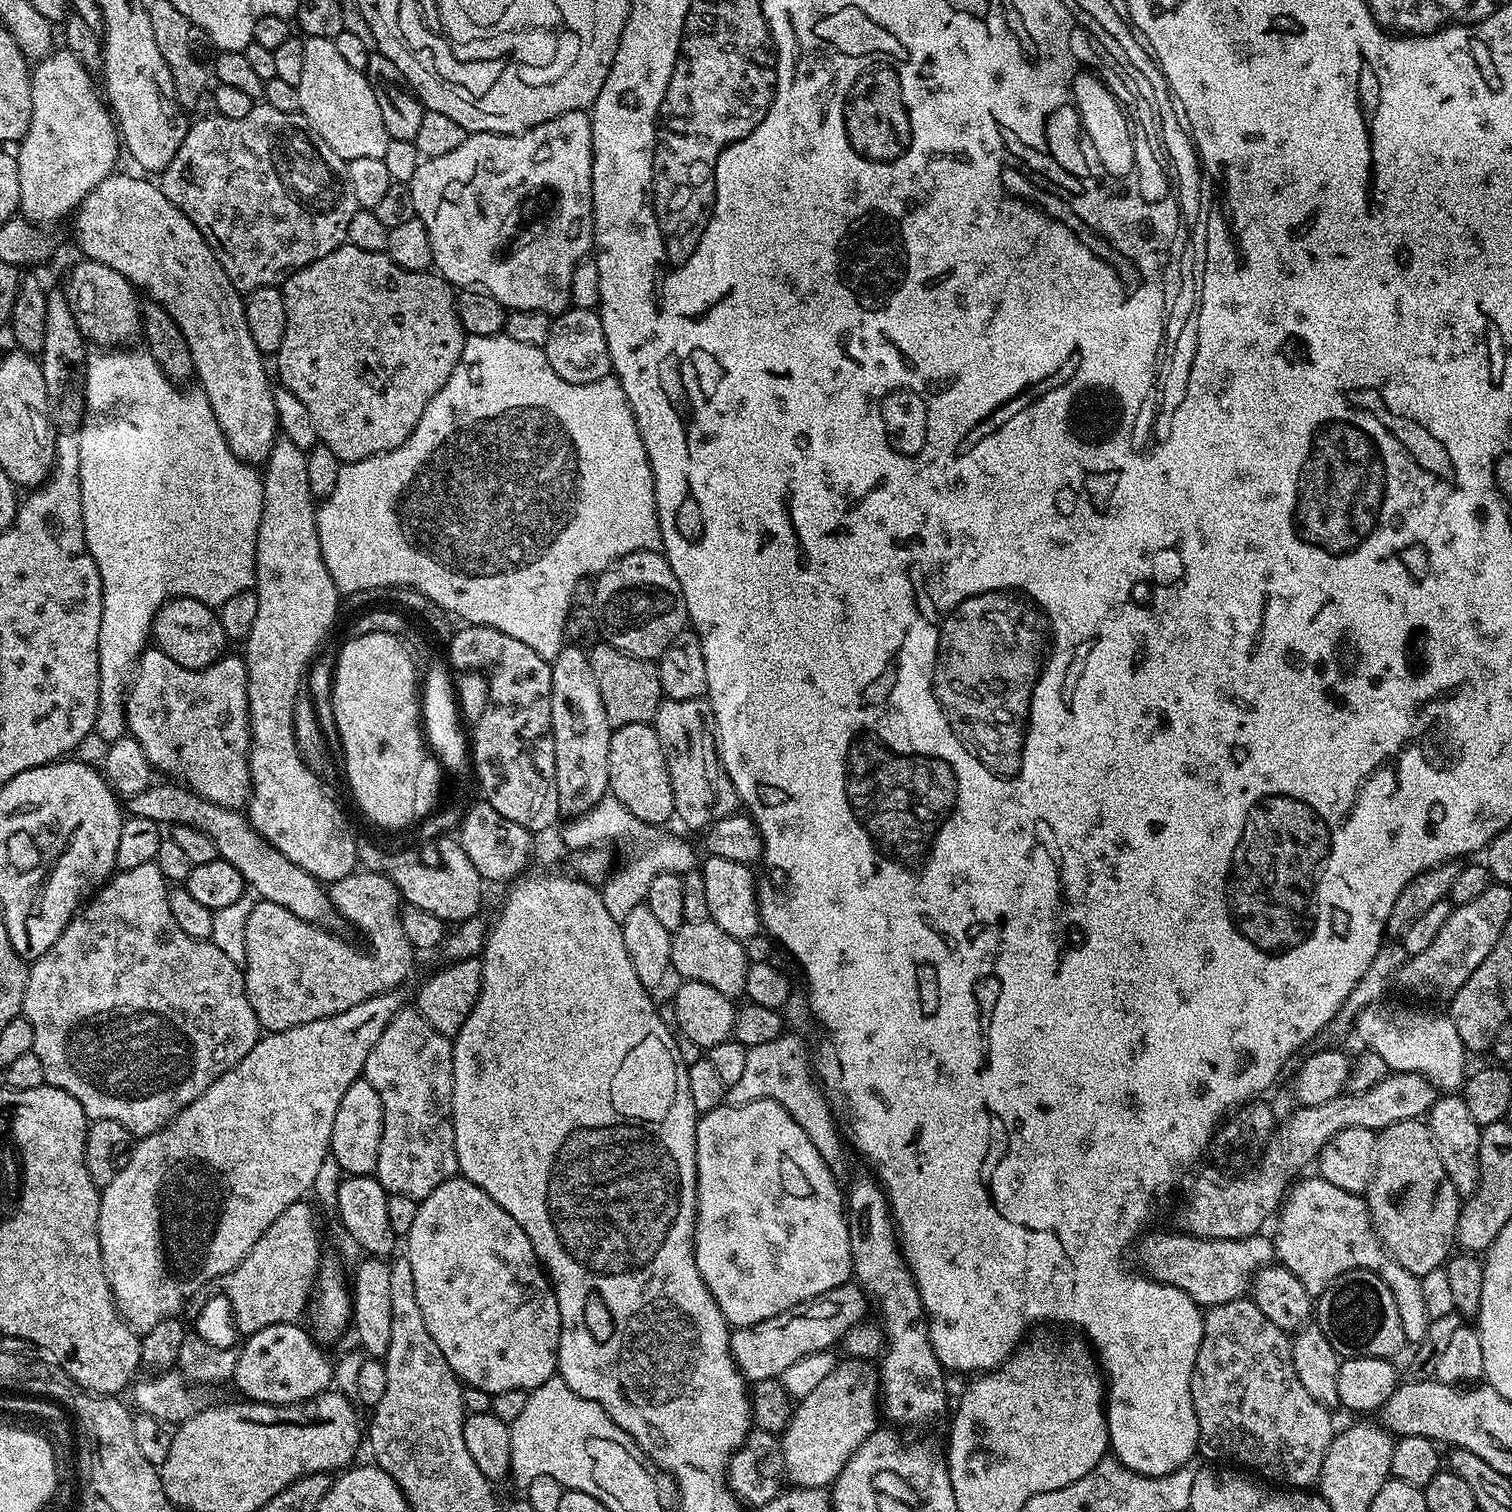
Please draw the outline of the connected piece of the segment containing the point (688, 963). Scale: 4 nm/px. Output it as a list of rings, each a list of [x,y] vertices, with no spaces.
[[[710,919],[706,922],[686,922],[676,932],[671,933],[671,938],[673,973],[677,972],[684,980],[706,982],[706,986],[714,986],[718,994],[729,998],[744,996],[749,962],[741,941],[730,938],[726,930],[721,930]]]

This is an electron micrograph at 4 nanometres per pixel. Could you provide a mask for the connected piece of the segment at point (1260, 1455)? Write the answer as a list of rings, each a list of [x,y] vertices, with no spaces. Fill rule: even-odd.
[[[1251,1298],[1219,1304],[1204,1312],[1204,1334],[1190,1378],[1190,1398],[1200,1431],[1198,1452],[1205,1456],[1205,1461],[1235,1466],[1255,1474],[1261,1481],[1292,1490],[1308,1490],[1319,1481],[1322,1462],[1334,1435],[1333,1413],[1310,1398],[1298,1379],[1289,1333],[1274,1326]]]

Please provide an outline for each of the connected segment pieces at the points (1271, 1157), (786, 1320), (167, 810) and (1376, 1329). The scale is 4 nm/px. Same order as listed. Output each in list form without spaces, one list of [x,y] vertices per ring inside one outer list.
[[[1392,1072],[1384,1076],[1373,1088],[1365,1092],[1345,1091],[1343,1094],[1330,1098],[1330,1102],[1322,1102],[1318,1106],[1297,1107],[1296,1113],[1288,1121],[1281,1123],[1275,1129],[1274,1135],[1264,1145],[1263,1152],[1259,1153],[1255,1161],[1256,1168],[1249,1167],[1245,1176],[1223,1176],[1220,1172],[1208,1168],[1192,1184],[1188,1192],[1188,1201],[1180,1208],[1176,1220],[1179,1231],[1190,1236],[1202,1238],[1218,1238],[1219,1240],[1244,1240],[1247,1236],[1255,1236],[1261,1231],[1260,1228],[1268,1220],[1268,1215],[1279,1209],[1289,1184],[1299,1168],[1319,1157],[1321,1148],[1331,1136],[1338,1134],[1346,1128],[1370,1128],[1379,1130],[1388,1128],[1394,1122],[1406,1122],[1427,1117],[1432,1109],[1432,1103],[1438,1099],[1438,1089],[1428,1079],[1417,1072]]]
[[[855,1282],[826,1290],[826,1294],[818,1294],[782,1314],[774,1314],[774,1318],[735,1329],[730,1338],[732,1357],[749,1382],[783,1377],[784,1371],[794,1366],[798,1358],[835,1349],[847,1332],[867,1317],[864,1315],[868,1308],[870,1312],[870,1301],[864,1289]]]
[[[153,782],[148,785],[146,790],[142,790],[142,794],[134,794],[127,797],[127,815],[137,816],[138,818],[150,818],[150,822],[161,826],[184,825],[201,830],[201,832],[204,832],[205,835],[213,840],[213,844],[219,852],[219,859],[230,862],[230,866],[234,866],[234,870],[238,870],[238,874],[242,874],[245,885],[251,891],[253,888],[257,892],[255,895],[259,899],[269,900],[278,906],[286,906],[286,910],[290,910],[290,914],[298,914],[298,918],[302,918],[304,922],[316,924],[319,928],[327,928],[330,932],[337,933],[340,927],[345,927],[346,921],[344,917],[333,906],[332,900],[328,897],[328,888],[321,881],[314,879],[306,870],[294,866],[294,862],[290,862],[290,858],[283,856],[274,846],[266,843],[243,811],[212,804],[210,801],[196,795],[195,792],[183,783],[175,783],[159,784],[159,782]]]
[[[1365,1268],[1342,1274],[1318,1297],[1314,1304],[1314,1320],[1341,1358],[1365,1356],[1386,1360],[1395,1357],[1395,1352],[1406,1344],[1398,1302],[1394,1302],[1390,1286]]]

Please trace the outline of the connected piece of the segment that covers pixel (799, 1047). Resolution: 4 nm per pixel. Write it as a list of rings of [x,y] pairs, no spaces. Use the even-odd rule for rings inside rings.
[[[790,1032],[783,1033],[773,1042],[762,1043],[748,1049],[745,1073],[725,1095],[725,1103],[746,1105],[758,1100],[778,1102],[802,1127],[810,1142],[817,1147],[818,1154],[826,1162],[827,1168],[834,1175],[834,1180],[842,1190],[846,1190],[852,1181],[853,1173],[846,1152],[842,1146],[836,1127],[836,1118],[831,1104],[824,1096],[814,1075],[810,1056],[807,1056],[803,1040]]]

